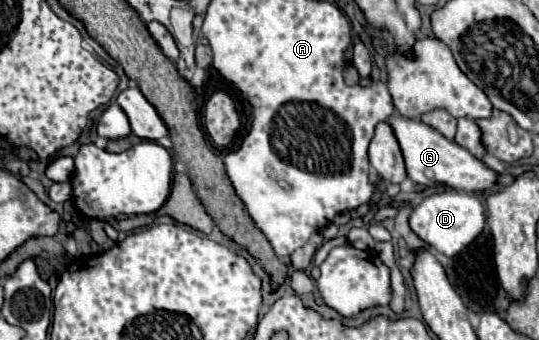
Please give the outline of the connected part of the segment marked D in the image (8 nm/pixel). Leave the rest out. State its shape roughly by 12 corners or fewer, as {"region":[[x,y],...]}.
{"region":[[455,189],[423,199],[411,229],[453,257],[485,227],[483,203]]}

